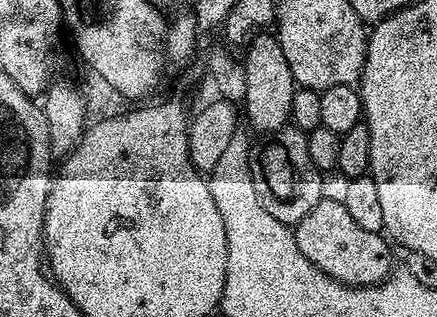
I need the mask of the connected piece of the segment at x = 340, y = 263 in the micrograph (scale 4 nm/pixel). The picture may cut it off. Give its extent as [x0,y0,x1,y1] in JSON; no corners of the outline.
[294,200,394,285]

